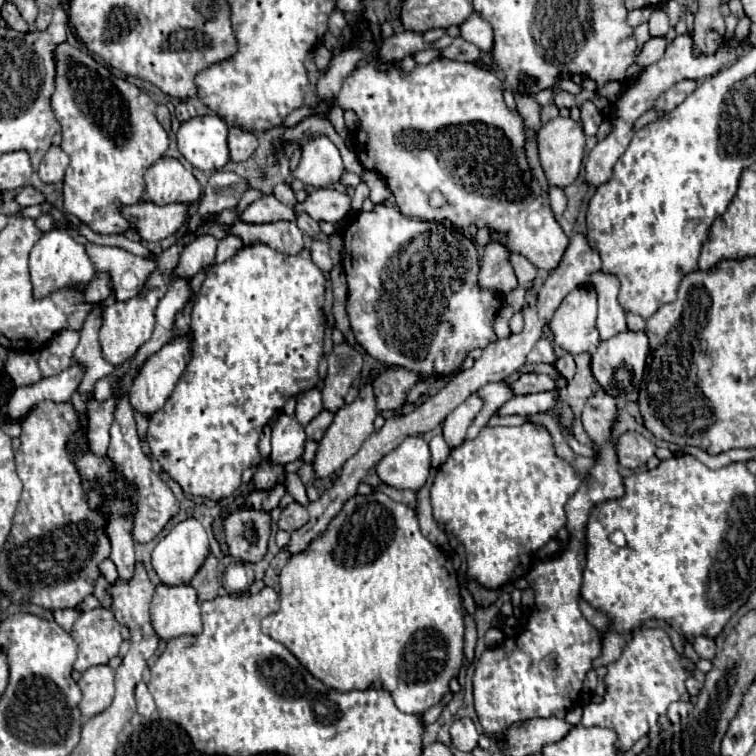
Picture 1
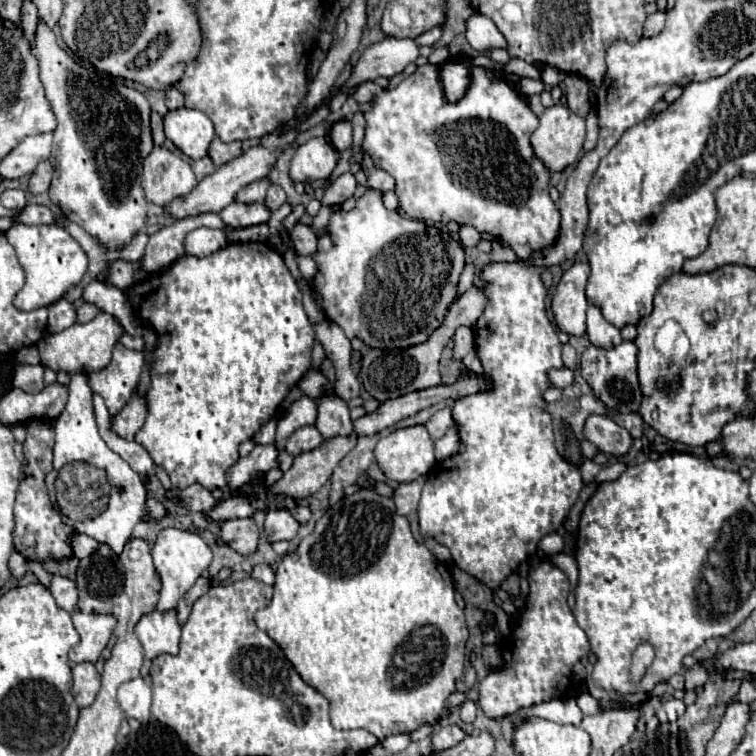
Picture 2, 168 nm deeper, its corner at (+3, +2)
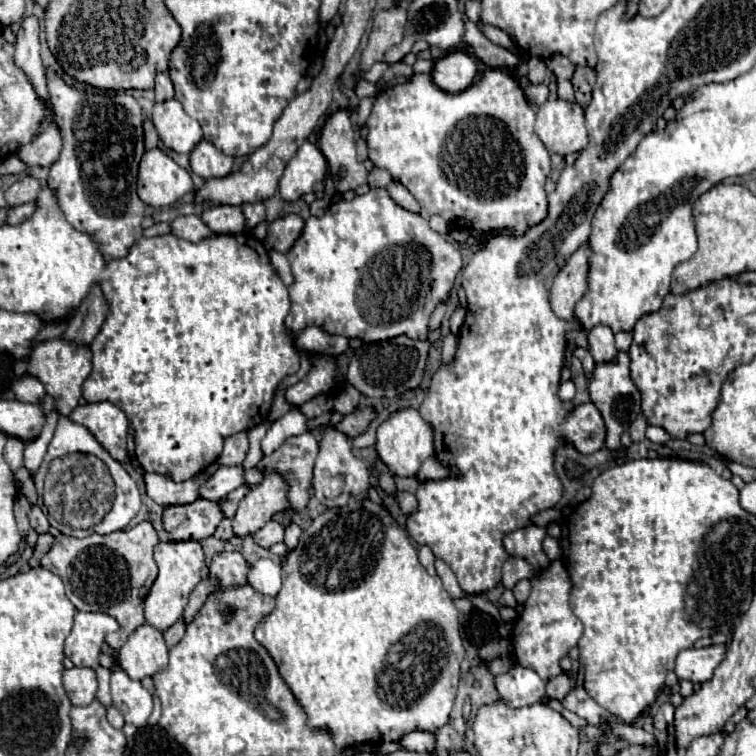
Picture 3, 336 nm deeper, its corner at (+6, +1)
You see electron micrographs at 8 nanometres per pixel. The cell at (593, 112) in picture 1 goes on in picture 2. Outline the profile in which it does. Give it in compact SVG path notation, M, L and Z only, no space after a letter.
M564 73L564 85L566 85L566 101L568 107L586 117L590 103L588 103L588 81L584 77L578 77L576 73Z

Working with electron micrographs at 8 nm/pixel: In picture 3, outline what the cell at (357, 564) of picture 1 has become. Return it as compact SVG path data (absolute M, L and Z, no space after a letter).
M351 496L347 506L325 510L301 534L297 548L287 554L281 570L283 570L283 586L277 594L277 606L271 614L261 618L261 622L255 628L255 638L273 656L275 664L279 666L279 672L283 674L283 680L287 682L287 686L291 688L291 692L295 694L303 710L307 712L311 726L333 730L337 750L349 748L357 742L371 742L373 746L383 744L383 742L395 742L409 732L415 732L415 730L435 732L437 728L449 722L449 714L451 714L455 694L457 694L457 684L459 684L459 668L465 656L461 636L459 636L457 608L451 596L445 592L441 578L427 574L427 570L421 566L415 544L411 542L409 534L401 528L401 524L391 516L391 512L385 506L371 502L369 498L357 500Z

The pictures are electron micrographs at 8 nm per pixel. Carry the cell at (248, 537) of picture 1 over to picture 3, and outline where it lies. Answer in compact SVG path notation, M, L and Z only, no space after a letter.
M223 518L223 522L217 526L217 530L215 530L213 536L219 538L219 540L231 540L235 536L233 534L233 520L231 518Z

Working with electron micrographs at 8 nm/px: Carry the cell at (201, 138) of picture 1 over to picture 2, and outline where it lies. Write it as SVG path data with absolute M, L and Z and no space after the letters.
M174 109L164 115L166 137L190 159L202 159L208 155L208 147L214 139L214 125L202 111Z

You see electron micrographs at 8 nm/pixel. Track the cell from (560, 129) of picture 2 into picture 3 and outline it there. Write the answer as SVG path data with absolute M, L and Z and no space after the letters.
M547 100L537 110L535 132L551 154L567 156L587 146L587 128L579 104Z

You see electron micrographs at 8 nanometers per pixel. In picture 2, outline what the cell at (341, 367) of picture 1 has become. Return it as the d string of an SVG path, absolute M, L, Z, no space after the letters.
M322 397L318 401L316 429L322 433L324 439L350 435L354 429L352 429L348 405L340 397Z

